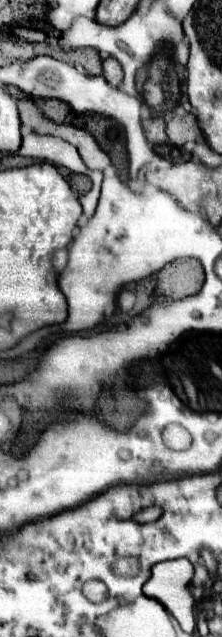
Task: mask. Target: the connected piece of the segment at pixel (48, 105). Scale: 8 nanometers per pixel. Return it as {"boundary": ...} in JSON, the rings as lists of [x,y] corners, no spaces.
{"boundary":[[[34,99],[34,103],[48,119],[52,119],[56,123],[64,123],[66,117],[70,115],[70,107],[60,99]]]}

